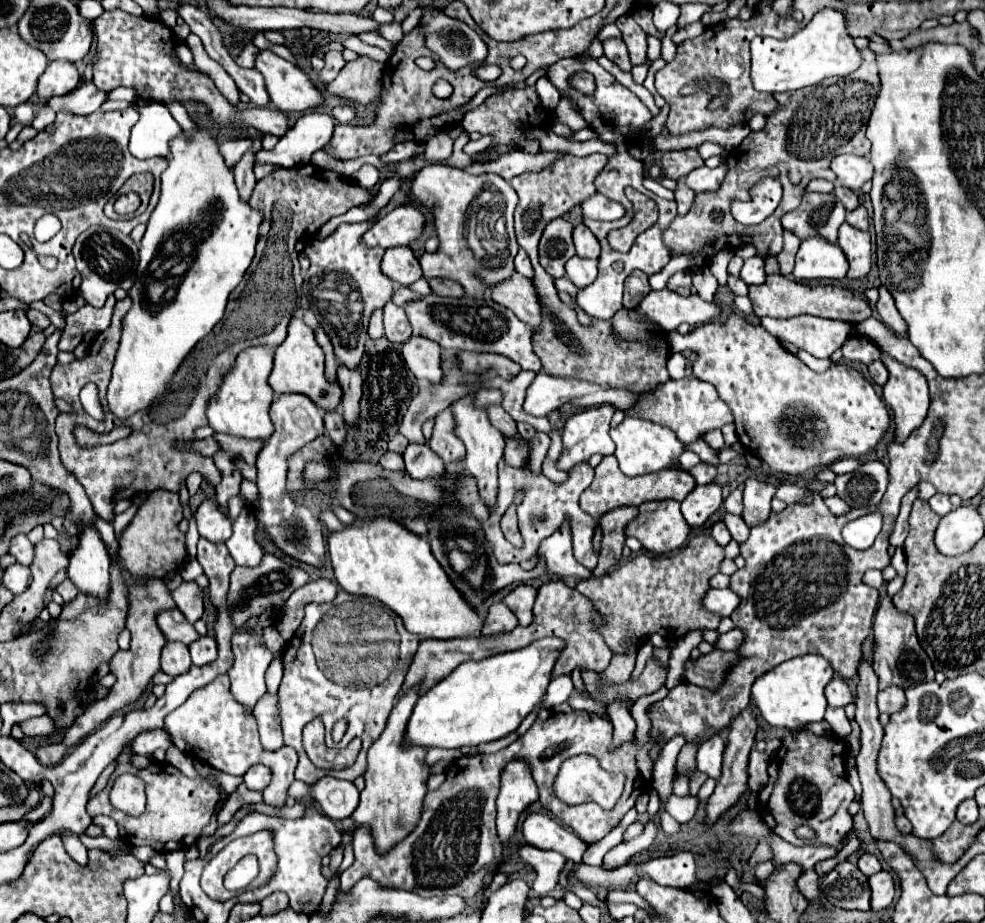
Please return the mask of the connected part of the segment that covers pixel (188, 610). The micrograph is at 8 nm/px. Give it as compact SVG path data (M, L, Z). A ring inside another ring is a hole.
M183 581L173 591L173 599L189 623L195 623L201 619L201 615L203 615L203 589L195 581Z

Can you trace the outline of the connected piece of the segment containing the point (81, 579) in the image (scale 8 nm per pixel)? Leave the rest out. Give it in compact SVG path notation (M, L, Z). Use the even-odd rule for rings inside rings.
M85 529L69 559L69 579L81 593L95 595L105 601L109 593L109 567L111 557L105 543L101 543L101 535L97 529Z

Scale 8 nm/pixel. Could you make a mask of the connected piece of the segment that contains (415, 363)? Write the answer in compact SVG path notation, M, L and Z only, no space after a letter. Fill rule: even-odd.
M411 337L403 343L403 359L417 379L441 383L441 347L435 341L429 341L425 337Z

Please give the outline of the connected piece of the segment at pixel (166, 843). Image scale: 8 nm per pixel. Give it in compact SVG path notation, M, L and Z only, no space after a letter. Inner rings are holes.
M125 747L125 751L119 755L119 765L111 777L121 775L121 773L131 773L131 775L141 777L147 785L147 813L143 813L139 817L127 817L125 813L117 811L109 803L109 789L113 785L113 779L109 779L109 783L103 791L99 791L95 797L89 799L87 813L91 817L107 815L107 817L115 819L117 827L119 827L119 839L131 847L147 845L159 853L169 853L169 851L179 851L179 849L187 849L189 845L193 845L197 841L197 837L201 835L201 829L211 819L211 813L219 801L219 791L203 777L189 779L179 771L157 773L157 767L137 769L137 767L129 765L129 757L131 757L131 747Z

